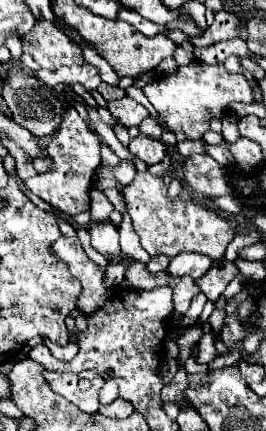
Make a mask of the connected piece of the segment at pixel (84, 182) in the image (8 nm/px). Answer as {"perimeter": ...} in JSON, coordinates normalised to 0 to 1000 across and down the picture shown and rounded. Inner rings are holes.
{"perimeter":[[[263,246],[248,255],[241,283],[226,288],[218,311],[173,339],[173,353],[180,353],[188,371],[203,376],[195,394],[90,418],[90,432],[120,450],[135,450],[143,459],[158,459],[195,483],[226,487],[248,501],[286,501],[286,497],[331,487],[331,445],[346,441],[353,404],[361,404],[361,390],[376,385],[376,325],[361,320],[361,311],[331,292],[331,283],[316,283],[293,269],[278,246]]]}

